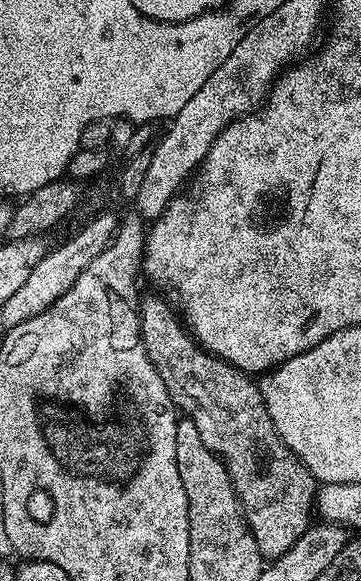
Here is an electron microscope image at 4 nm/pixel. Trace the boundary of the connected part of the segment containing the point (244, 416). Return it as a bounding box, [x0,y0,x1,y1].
[138,298,316,559]

